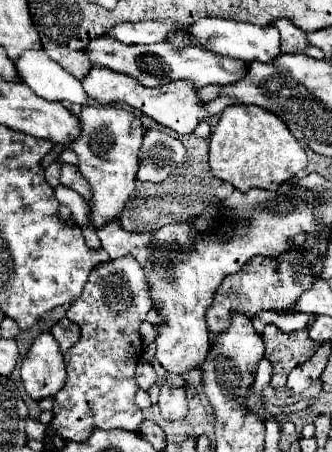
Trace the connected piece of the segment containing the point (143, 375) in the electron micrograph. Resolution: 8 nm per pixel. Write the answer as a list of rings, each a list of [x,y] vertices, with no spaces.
[[[141,362],[141,364],[137,366],[137,384],[139,384],[143,390],[149,390],[155,382],[157,382],[157,374],[155,374],[153,366],[147,364],[147,362]]]

